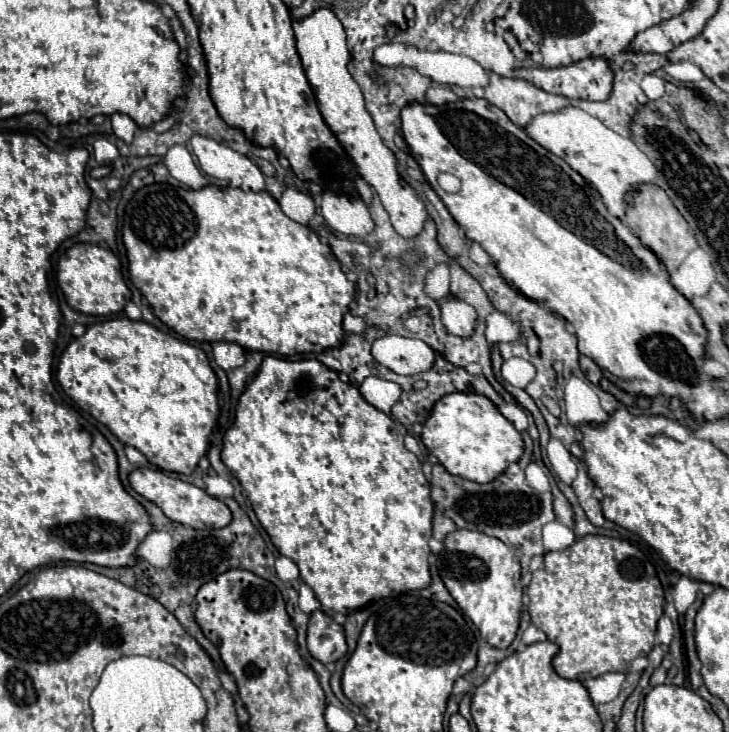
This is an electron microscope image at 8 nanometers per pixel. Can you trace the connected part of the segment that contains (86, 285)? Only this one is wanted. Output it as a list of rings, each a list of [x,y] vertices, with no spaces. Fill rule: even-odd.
[[[74,244],[58,260],[58,286],[70,308],[92,316],[120,314],[130,300],[130,290],[120,272],[120,260],[108,250],[94,244]]]

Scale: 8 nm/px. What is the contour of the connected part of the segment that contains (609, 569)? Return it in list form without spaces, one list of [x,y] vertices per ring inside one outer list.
[[[594,534],[576,540],[562,552],[546,552],[544,568],[532,572],[528,598],[532,624],[558,646],[558,654],[552,660],[556,674],[578,682],[584,682],[584,678],[596,678],[606,672],[628,672],[636,658],[648,656],[654,646],[656,622],[664,608],[662,584],[646,556],[626,540]]]

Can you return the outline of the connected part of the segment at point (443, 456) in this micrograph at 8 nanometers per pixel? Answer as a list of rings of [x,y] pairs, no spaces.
[[[454,392],[436,400],[428,420],[422,426],[422,442],[438,458],[438,462],[454,476],[472,482],[492,482],[524,452],[520,432],[508,422],[496,406],[482,394]]]

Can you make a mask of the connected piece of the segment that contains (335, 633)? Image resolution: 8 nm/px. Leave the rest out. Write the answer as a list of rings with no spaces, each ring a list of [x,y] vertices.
[[[316,610],[316,612],[310,614],[310,622],[308,622],[308,650],[322,664],[336,662],[348,652],[344,628],[340,624],[336,624],[322,610]]]

